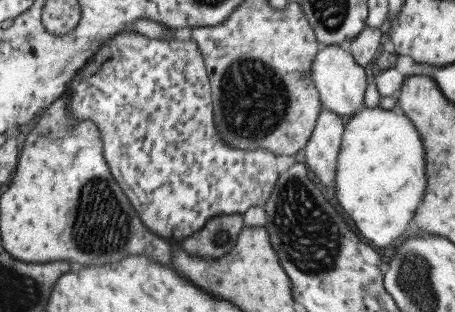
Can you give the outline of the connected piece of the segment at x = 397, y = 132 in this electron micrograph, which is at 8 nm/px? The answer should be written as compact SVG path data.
M365 106L351 116L344 127L333 185L343 211L373 245L389 247L407 233L423 201L427 174L421 136L401 108L387 110L381 106Z

